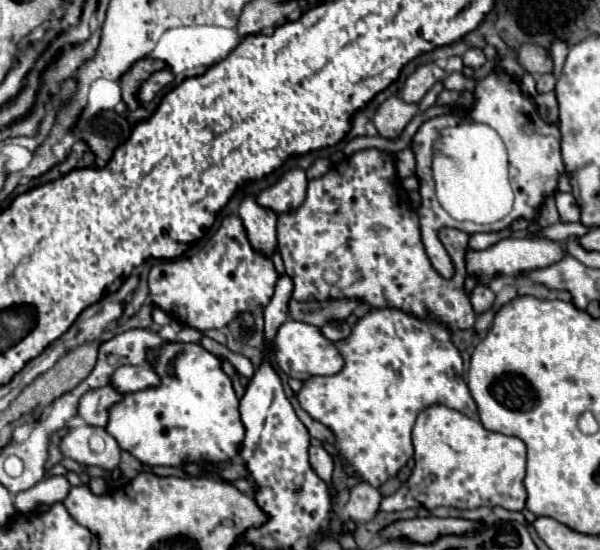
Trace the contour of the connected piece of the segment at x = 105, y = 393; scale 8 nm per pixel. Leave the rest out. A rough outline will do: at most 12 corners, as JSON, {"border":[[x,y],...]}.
{"border":[[110,386],[86,392],[78,416],[104,428],[108,410],[122,400]]}

